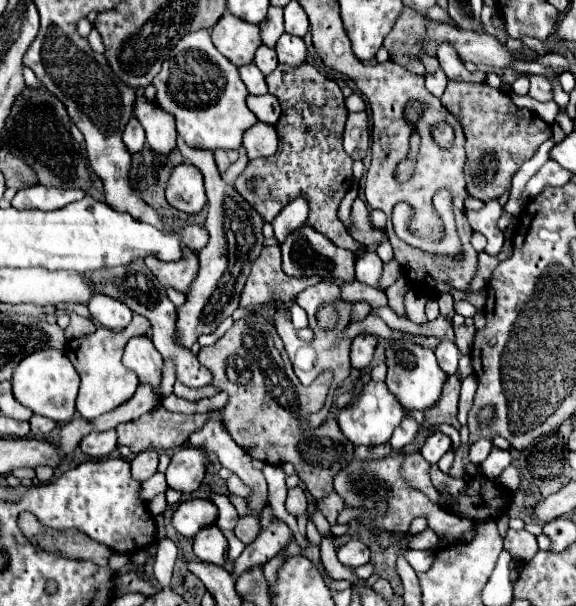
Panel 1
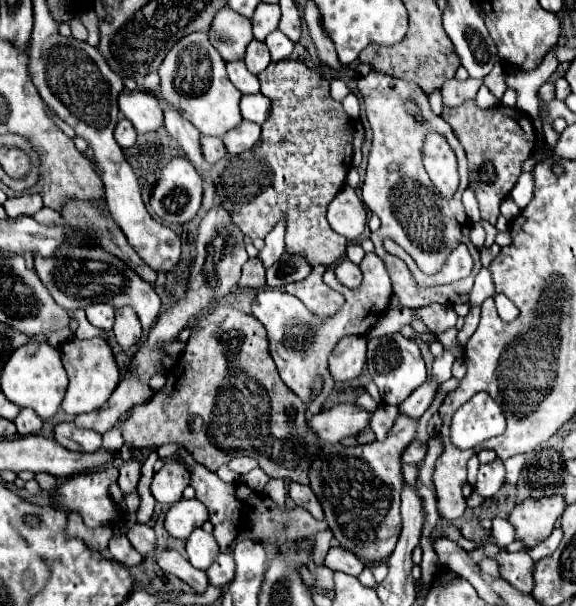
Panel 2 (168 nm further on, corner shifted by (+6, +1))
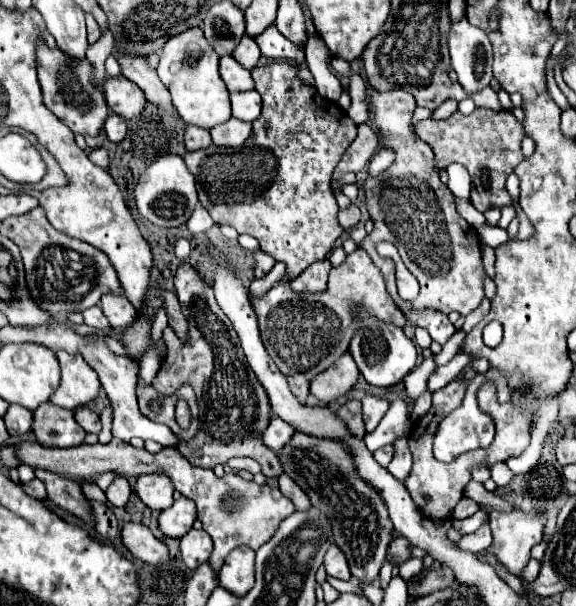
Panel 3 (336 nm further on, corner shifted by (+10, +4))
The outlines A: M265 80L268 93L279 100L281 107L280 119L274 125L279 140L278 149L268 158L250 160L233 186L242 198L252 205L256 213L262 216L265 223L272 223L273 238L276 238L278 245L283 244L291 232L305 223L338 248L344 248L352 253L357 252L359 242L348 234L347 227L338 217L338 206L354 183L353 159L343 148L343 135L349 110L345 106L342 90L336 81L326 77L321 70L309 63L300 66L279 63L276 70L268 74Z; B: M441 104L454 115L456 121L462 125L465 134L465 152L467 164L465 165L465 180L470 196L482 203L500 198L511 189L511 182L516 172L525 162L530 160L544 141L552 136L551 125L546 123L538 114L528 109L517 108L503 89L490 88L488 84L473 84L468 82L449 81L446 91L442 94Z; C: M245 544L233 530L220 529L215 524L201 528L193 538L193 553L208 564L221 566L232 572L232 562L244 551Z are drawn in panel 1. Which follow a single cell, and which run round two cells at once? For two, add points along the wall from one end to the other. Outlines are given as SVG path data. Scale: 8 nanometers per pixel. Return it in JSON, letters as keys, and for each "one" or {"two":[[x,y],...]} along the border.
{"A":{"two":[[272,222],[273,218],[296,197],[303,197],[307,201],[308,215],[305,222]]},"B":"one","C":{"two":[[220,529],[227,542],[223,567]]}}

